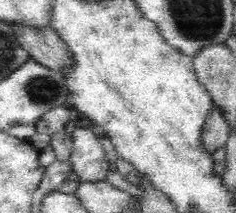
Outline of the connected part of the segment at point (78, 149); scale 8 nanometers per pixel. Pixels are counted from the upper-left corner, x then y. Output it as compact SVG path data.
M71 125L73 147L69 156L72 170L81 182L106 180L109 161L97 136L87 127Z

